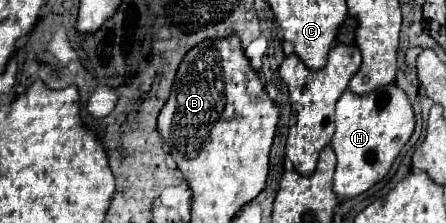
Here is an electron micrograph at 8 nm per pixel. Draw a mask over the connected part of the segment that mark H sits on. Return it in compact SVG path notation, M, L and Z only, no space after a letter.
M395 83L379 87L369 95L353 95L353 91L345 91L335 107L335 127L331 141L337 155L333 191L339 199L351 199L387 175L399 151L413 135L415 113L407 93Z

